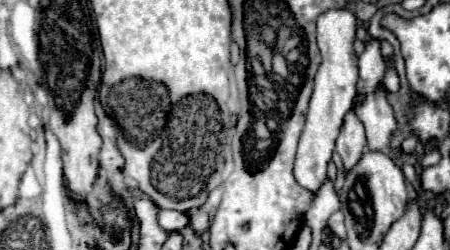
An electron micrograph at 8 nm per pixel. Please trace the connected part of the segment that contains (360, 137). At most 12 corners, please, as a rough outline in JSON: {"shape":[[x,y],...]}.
{"shape":[[353,107],[343,119],[337,153],[347,171],[361,159],[365,127]]}

